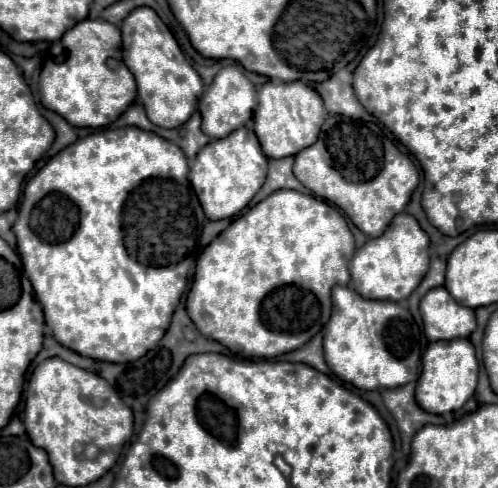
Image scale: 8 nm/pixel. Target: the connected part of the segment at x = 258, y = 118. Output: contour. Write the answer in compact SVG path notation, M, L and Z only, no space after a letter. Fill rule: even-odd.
M266 82L258 92L258 108L254 112L254 132L268 158L286 158L312 146L326 120L320 94L304 82Z

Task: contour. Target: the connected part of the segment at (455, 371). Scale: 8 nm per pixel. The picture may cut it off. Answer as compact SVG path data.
M470 340L434 342L422 356L422 374L416 386L416 402L430 414L456 412L474 394L476 380L478 380L478 360Z

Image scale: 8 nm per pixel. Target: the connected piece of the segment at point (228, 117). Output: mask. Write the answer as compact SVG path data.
M226 66L218 72L214 82L206 88L206 92L200 98L200 114L202 114L202 130L210 138L224 138L228 132L234 132L236 128L242 128L254 112L256 106L256 88L254 84L240 72L236 66Z

